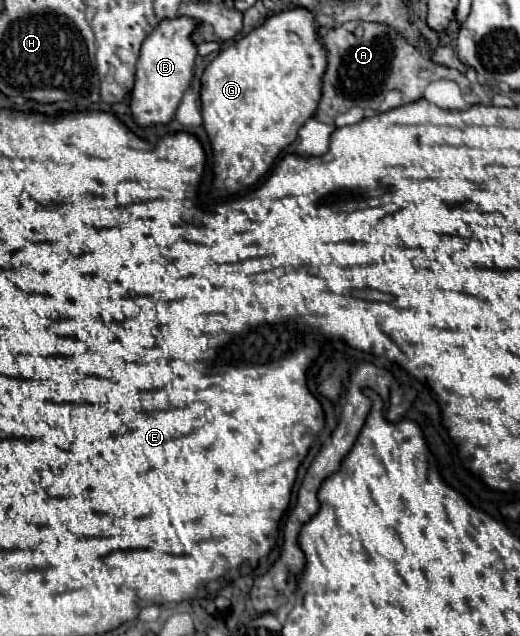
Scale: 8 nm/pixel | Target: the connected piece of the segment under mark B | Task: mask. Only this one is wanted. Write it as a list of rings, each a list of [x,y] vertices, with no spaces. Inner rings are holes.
[[[189,16],[165,18],[157,28],[147,36],[141,46],[141,56],[137,62],[137,78],[131,90],[131,112],[139,126],[167,124],[193,78],[193,64],[197,56],[197,44],[193,42],[193,32],[199,28],[199,22]]]

